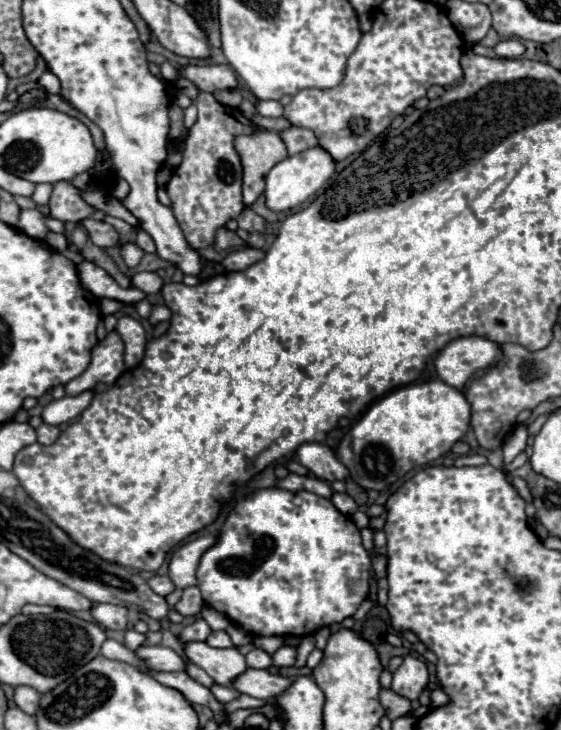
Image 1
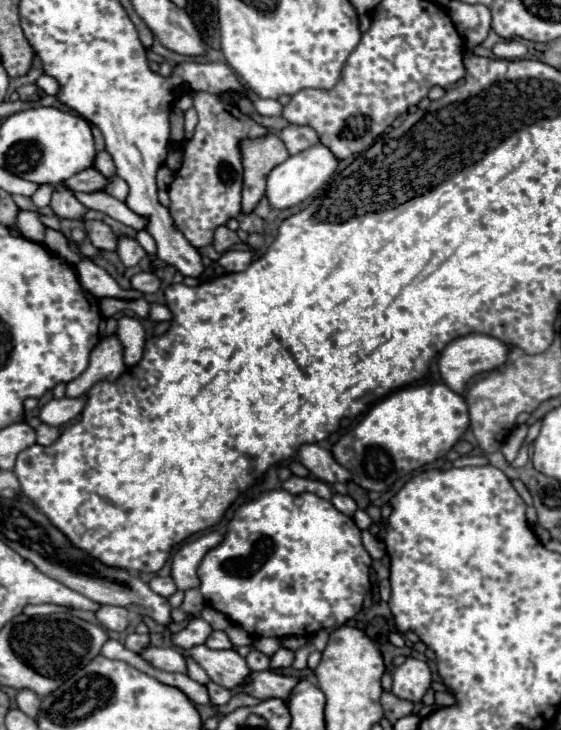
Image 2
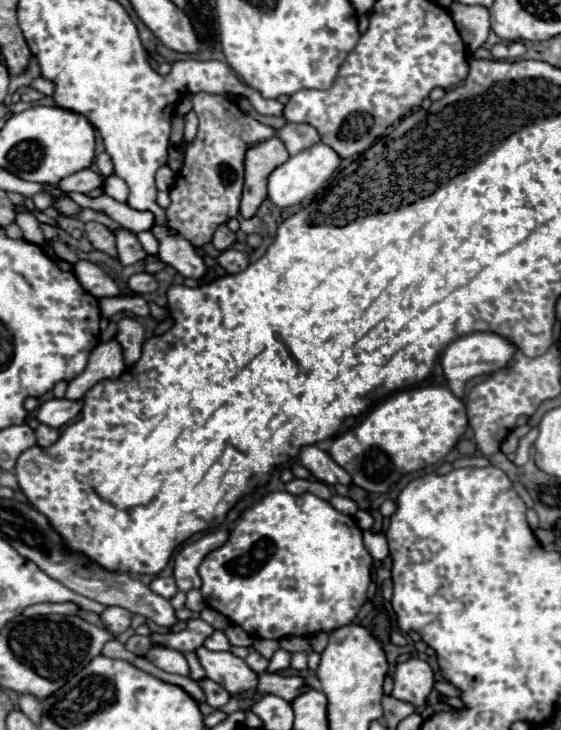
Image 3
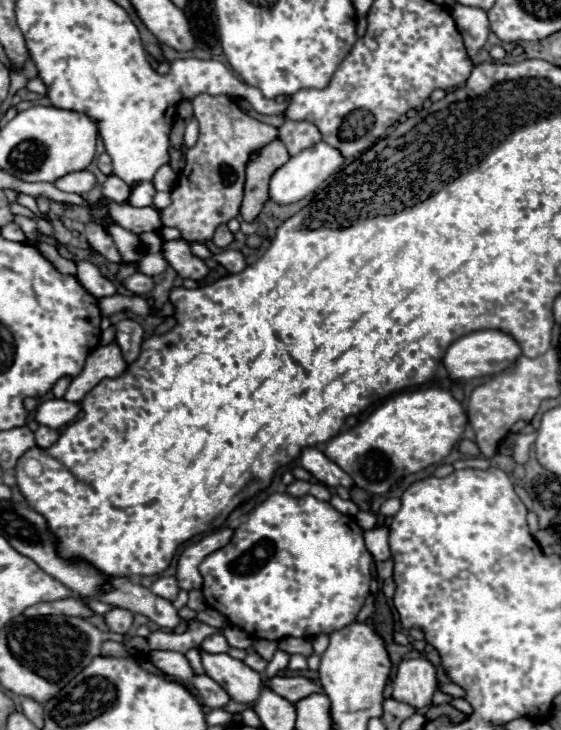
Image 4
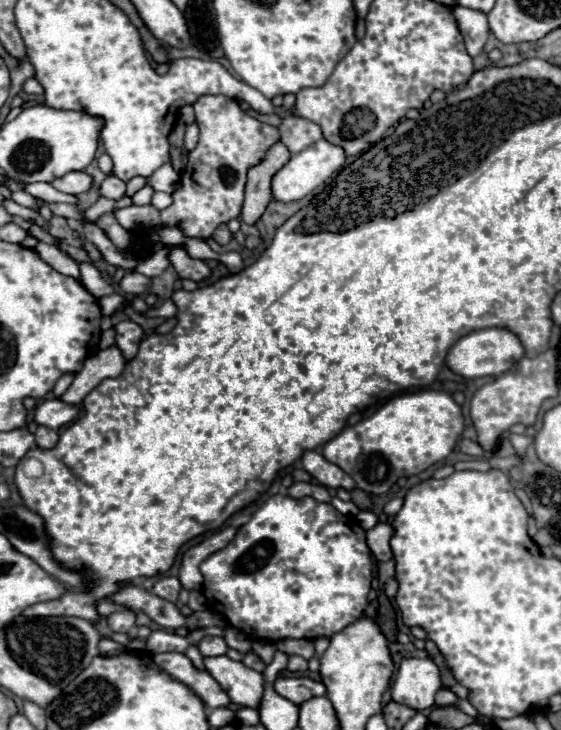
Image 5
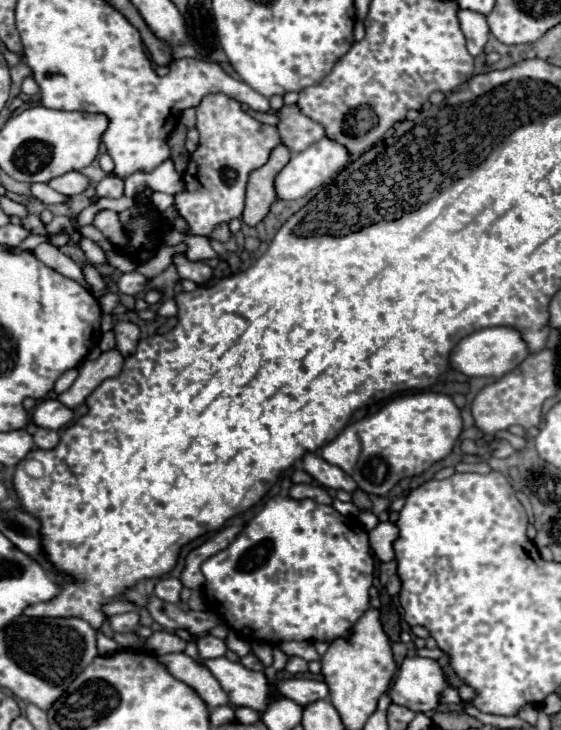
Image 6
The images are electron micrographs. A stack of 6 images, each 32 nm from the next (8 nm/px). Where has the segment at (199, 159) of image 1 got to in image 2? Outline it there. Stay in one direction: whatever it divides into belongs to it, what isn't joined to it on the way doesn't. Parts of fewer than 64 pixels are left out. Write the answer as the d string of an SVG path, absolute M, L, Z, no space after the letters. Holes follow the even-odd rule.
M196 92L194 108L198 112L198 126L194 138L186 142L182 168L176 172L168 194L170 194L170 216L174 226L184 234L184 238L194 248L204 248L212 244L214 230L226 224L230 218L240 214L240 194L242 194L242 150L240 142L244 138L262 138L270 130L250 116L242 114L234 104L224 102L216 94Z

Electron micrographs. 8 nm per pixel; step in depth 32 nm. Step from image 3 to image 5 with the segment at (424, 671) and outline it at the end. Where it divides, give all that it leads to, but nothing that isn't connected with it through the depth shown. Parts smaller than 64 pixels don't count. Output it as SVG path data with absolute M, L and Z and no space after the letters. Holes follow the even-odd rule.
M404 658L392 684L392 700L416 712L432 710L440 688L440 670L430 658Z

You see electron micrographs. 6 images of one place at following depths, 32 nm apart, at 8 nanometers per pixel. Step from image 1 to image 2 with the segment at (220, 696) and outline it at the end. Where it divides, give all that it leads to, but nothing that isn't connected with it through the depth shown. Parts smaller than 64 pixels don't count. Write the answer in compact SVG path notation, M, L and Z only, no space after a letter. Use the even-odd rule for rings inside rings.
M208 682L206 684L206 690L208 690L208 696L210 696L210 702L212 706L222 706L226 704L234 692L228 692L226 688L222 688L220 684L214 684L214 682Z

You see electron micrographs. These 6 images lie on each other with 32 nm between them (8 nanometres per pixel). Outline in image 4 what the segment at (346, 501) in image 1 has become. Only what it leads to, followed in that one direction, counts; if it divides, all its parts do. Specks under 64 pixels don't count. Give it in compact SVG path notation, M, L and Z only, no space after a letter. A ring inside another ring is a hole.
M332 496L330 504L342 514L348 514L348 516L356 516L358 514L358 506L352 500L342 500L340 496Z

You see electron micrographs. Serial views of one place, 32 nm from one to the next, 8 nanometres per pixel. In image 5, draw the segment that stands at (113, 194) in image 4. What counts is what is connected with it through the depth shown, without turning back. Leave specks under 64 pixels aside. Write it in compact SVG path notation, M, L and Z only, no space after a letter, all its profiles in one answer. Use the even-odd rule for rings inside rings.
M108 174L108 176L104 178L104 182L100 184L100 194L106 196L106 198L118 200L118 198L126 195L126 183L122 182L118 176Z

